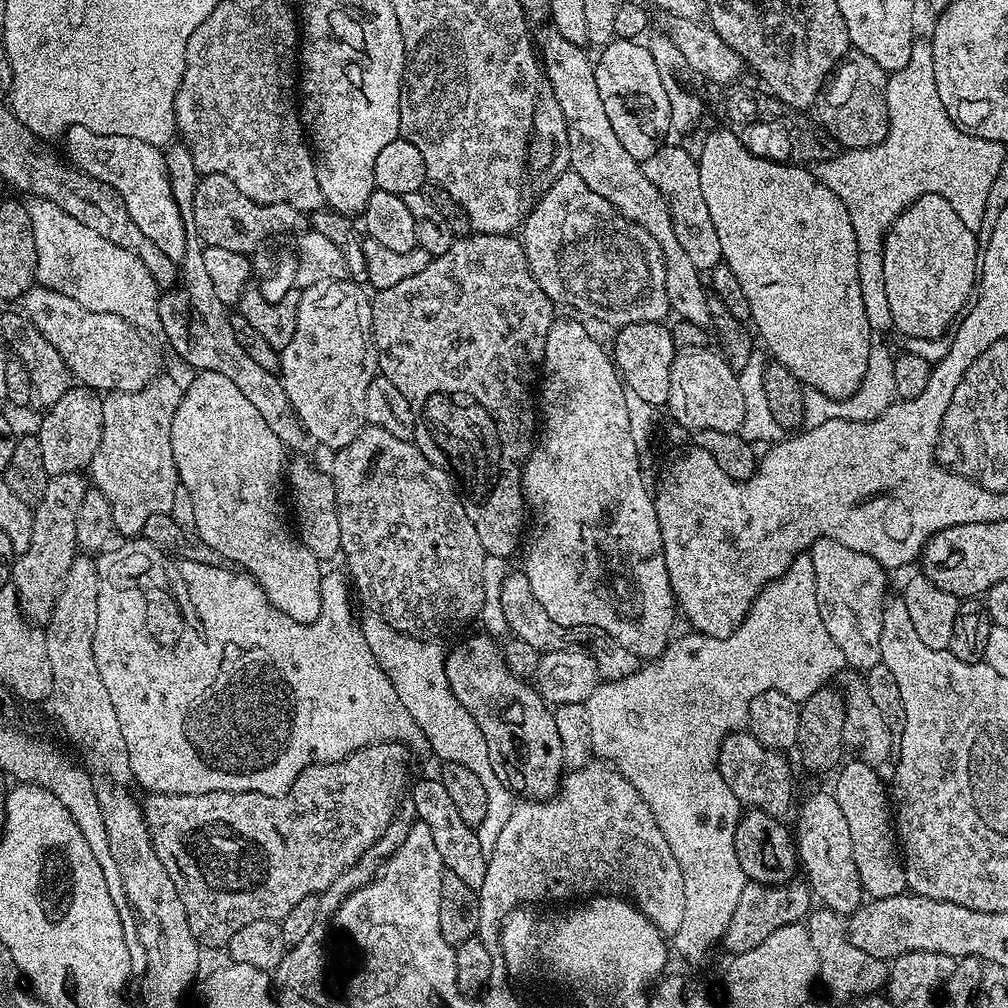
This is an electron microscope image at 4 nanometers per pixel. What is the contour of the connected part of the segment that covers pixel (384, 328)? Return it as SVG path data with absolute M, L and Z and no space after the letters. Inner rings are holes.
M485 232L453 239L450 250L446 250L446 254L441 256L432 257L426 270L405 278L403 282L398 282L398 286L381 288L375 295L371 297L372 340L376 344L378 368L386 378L390 378L390 382L394 382L394 386L398 386L398 390L402 390L402 394L406 394L410 406L418 414L414 441L416 449L431 464L447 470L454 477L454 483L460 493L460 501L464 504L475 532L478 533L478 542L482 542L485 553L490 556L511 558L517 551L517 555L521 551L522 537L526 532L524 464L527 463L538 436L538 400L534 395L534 389L538 384L538 369L544 363L546 334L550 334L550 326L554 319L552 299L544 293L542 286L538 286L530 270L530 262L524 253L523 243L512 234L499 236Z

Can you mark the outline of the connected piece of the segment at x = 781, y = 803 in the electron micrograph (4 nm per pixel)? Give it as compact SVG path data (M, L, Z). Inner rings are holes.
M741 730L731 732L720 743L716 765L730 790L734 790L734 798L738 798L745 809L757 808L771 816L784 818L792 804L792 768L784 756L787 755L781 749L762 746L751 732Z

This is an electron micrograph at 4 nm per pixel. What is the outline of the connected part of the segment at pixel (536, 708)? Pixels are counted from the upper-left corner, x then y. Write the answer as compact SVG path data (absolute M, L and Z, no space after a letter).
M483 635L470 637L469 640L462 641L453 652L447 653L444 669L448 685L462 706L466 706L474 722L478 722L482 738L486 738L486 746L490 750L490 762L498 778L504 780L505 786L525 801L549 800L560 791L560 781L566 772L562 741L558 739L558 726L554 726L552 717L553 709L529 681L519 680L510 674L501 645L491 635Z

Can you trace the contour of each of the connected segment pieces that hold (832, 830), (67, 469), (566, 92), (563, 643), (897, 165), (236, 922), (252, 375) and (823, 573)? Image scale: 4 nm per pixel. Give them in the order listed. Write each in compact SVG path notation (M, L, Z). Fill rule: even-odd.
M831 791L816 792L804 800L794 823L794 839L799 867L808 877L806 883L812 895L823 907L837 912L841 918L851 916L865 899L864 888L858 878L858 866L854 866L854 845L850 842L850 826L838 807Z
M70 386L58 402L47 405L44 417L40 420L38 439L42 446L42 463L45 464L49 477L70 474L71 472L83 473L91 465L94 454L102 442L102 406L104 401L99 391L83 386Z
M545 28L545 32L538 36L538 56L554 98L558 98L562 114L566 114L571 171L577 172L582 182L594 190L594 194L602 194L610 206L618 209L633 224L642 226L642 230L646 230L646 234L658 242L666 262L666 298L669 309L679 319L708 328L712 319L708 305L710 292L705 277L694 266L694 262L690 262L686 250L682 250L678 234L674 234L674 222L670 218L668 203L662 198L658 186L646 178L641 161L630 158L622 142L618 142L618 134L614 134L614 126L610 126L610 118L606 118L606 106L602 106L602 98L598 94L593 61L590 56L588 60L581 45L562 38L556 28Z
M522 570L509 571L504 577L502 612L506 614L508 632L517 640L530 642L530 646L539 648L541 653L553 652L573 644L591 651L604 680L621 680L636 672L638 657L630 650L626 650L626 646L622 646L622 642L614 642L614 638L610 638L602 630L590 626L578 626L577 628L558 626L558 622L554 622L554 618L550 618L550 614L546 614L546 610L542 610L542 602L538 602L538 598L534 598L534 590L530 587L530 578L526 578L526 574Z
M913 39L910 62L906 62L902 70L887 77L886 93L888 134L885 140L874 148L849 148L841 151L827 161L828 176L823 177L825 186L834 190L838 198L842 198L850 214L850 222L854 226L858 242L858 282L862 286L862 306L866 306L866 322L870 322L872 331L876 334L893 327L882 270L884 236L888 228L917 198L926 195L927 192L939 192L951 206L954 206L955 213L966 222L966 226L979 233L984 221L986 197L990 194L990 186L994 186L994 178L998 178L998 170L1006 158L1005 145L971 136L963 128L956 127L956 123L946 114L942 98L938 98L938 86L934 86L934 54L931 39Z
M381 742L371 744L338 762L329 764L315 764L298 778L294 778L294 786L286 790L281 796L271 796L270 794L254 794L253 792L211 792L210 794L170 794L169 792L152 792L143 797L142 807L144 817L150 830L150 838L162 866L170 874L174 886L178 890L178 898L182 898L182 906L186 906L186 918L190 922L190 930L194 938L205 949L220 948L223 949L246 926L249 922L262 922L263 920L281 921L302 902L302 898L307 896L320 896L328 889L333 887L335 879L343 872L347 871L350 866L354 866L356 860L362 858L364 851L373 846L376 839L387 830L393 819L398 816L396 807L400 804L400 795L405 795L409 787L408 780L408 752L409 749L400 742Z
M190 234L186 238L186 254L183 260L179 261L178 272L178 283L169 287L160 297L160 329L163 336L165 335L168 338L169 346L177 352L175 355L179 359L185 360L194 369L222 374L224 377L230 378L230 382L234 382L234 386L238 386L238 390L242 390L244 397L257 408L258 414L262 414L262 418L266 418L270 430L274 430L274 434L278 434L278 438L284 444L285 449L292 450L292 448L302 447L306 442L309 443L310 437L304 431L300 420L295 414L290 414L286 390L279 375L258 366L257 362L254 362L254 359L250 358L245 350L242 350L237 339L234 338L234 329L230 324L229 305L223 304L218 299L218 294L214 294L214 286L206 275L204 248L199 236Z
M830 538L815 540L808 557L814 562L818 614L822 614L826 634L830 634L838 650L842 650L849 669L867 674L873 666L881 663L882 614L889 595L889 573L870 554L850 550L850 546L842 546L840 540Z

